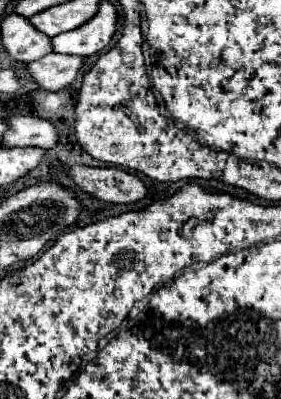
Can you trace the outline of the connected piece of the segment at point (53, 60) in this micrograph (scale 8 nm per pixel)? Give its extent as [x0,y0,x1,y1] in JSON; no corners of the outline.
[28,52,84,92]

